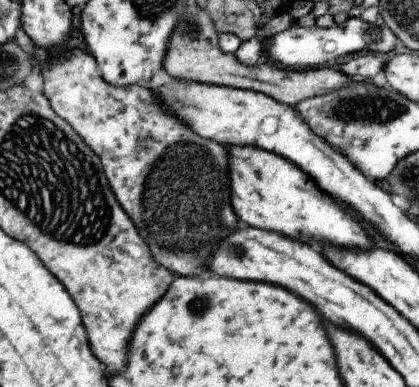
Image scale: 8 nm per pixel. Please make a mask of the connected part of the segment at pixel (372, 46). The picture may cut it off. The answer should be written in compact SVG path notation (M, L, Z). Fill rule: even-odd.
M349 17L342 24L333 23L332 26L321 28L296 27L286 29L271 38L265 39L266 52L264 59L282 62L283 66L294 71L302 71L304 68L323 67L327 62L333 62L341 56L355 54L355 52L367 53L391 53L395 49L394 32L387 27L378 26L375 23L364 22L361 17Z

